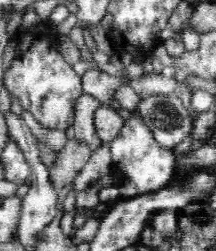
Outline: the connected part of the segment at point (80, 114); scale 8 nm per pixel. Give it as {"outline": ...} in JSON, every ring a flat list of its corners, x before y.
{"outline":[[85,91,75,100,73,128,75,138,85,141,91,145,91,151,95,152,102,141,96,132,95,115,105,104,101,104,101,99,87,94]]}

